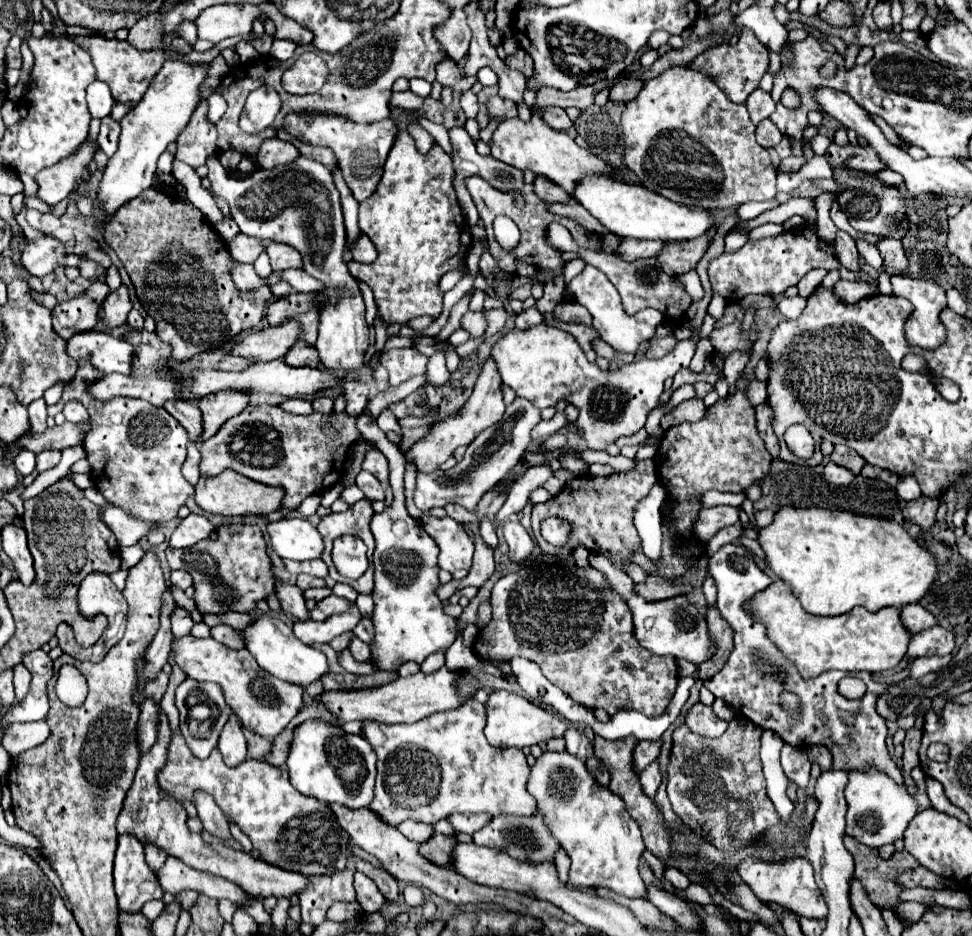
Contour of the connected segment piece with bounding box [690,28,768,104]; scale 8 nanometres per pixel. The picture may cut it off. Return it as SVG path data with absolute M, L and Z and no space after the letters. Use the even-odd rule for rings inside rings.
M742 28L742 34L738 40L712 46L706 52L702 52L700 56L696 56L690 64L692 64L692 68L712 76L732 102L744 104L748 94L758 88L762 74L768 70L768 50L764 50L760 40L756 40L756 36L752 36L752 32L748 32L748 28Z

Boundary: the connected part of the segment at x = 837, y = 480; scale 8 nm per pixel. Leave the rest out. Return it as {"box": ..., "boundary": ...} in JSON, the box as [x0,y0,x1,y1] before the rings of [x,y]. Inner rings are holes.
{"box":[824,462,856,486],"boundary":[[[828,462],[828,464],[824,466],[824,478],[826,478],[828,482],[840,486],[840,484],[850,484],[850,482],[856,478],[856,474],[848,472],[848,468],[842,468],[842,466],[834,464],[834,462]]]}

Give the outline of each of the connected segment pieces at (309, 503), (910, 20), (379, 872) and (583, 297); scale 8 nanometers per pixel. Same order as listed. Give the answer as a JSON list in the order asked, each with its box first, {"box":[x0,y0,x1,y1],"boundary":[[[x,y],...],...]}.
[{"box":[296,494,320,516],"boundary":[[[314,494],[314,496],[308,496],[308,498],[296,508],[296,512],[298,512],[300,516],[312,516],[312,514],[316,514],[318,506],[320,506],[320,494]]]},{"box":[900,6,926,30],"boundary":[[[920,6],[920,12],[914,12],[912,16],[902,18],[902,22],[900,22],[902,30],[918,30],[918,26],[920,26],[920,22],[922,22],[924,16],[926,16],[926,12],[924,12],[924,8]]]},{"box":[354,858,398,902],"boundary":[[[354,858],[354,866],[356,866],[356,870],[360,870],[360,872],[364,872],[368,878],[372,878],[372,880],[376,882],[376,886],[380,888],[380,892],[382,892],[388,900],[398,902],[398,882],[396,882],[396,878],[394,878],[392,874],[384,872],[384,868],[374,868],[372,864],[368,864],[368,862],[364,862],[364,860],[358,860],[358,858]]]},{"box":[566,266,664,354],"boundary":[[[586,266],[578,276],[574,276],[570,280],[570,284],[566,286],[566,294],[572,294],[572,300],[586,306],[588,312],[594,318],[594,328],[600,334],[600,338],[606,344],[612,344],[612,348],[616,352],[624,352],[624,354],[636,354],[640,344],[650,340],[654,336],[656,326],[664,320],[664,316],[660,312],[656,312],[654,308],[644,308],[640,312],[636,312],[636,316],[628,316],[624,312],[620,294],[616,292],[614,284],[608,280],[608,276],[604,276],[604,272],[600,272],[598,268]]]}]

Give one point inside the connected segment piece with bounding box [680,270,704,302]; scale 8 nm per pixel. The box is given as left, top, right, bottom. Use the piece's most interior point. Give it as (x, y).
(691, 282)

